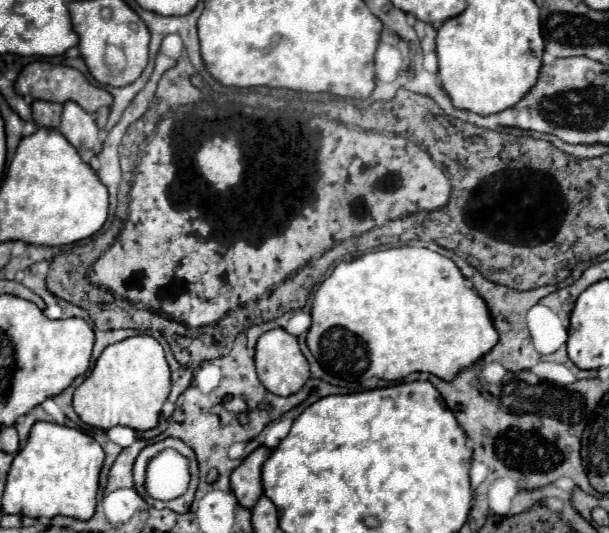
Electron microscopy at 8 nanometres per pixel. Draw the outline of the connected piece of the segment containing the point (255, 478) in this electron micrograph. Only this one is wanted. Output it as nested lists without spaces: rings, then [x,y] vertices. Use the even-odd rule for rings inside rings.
[[[266,446],[256,448],[250,456],[246,456],[242,460],[242,464],[230,476],[232,492],[236,494],[238,502],[244,508],[254,508],[256,500],[262,496],[260,472],[262,472],[262,464],[268,460],[270,454],[272,454],[272,450]]]

